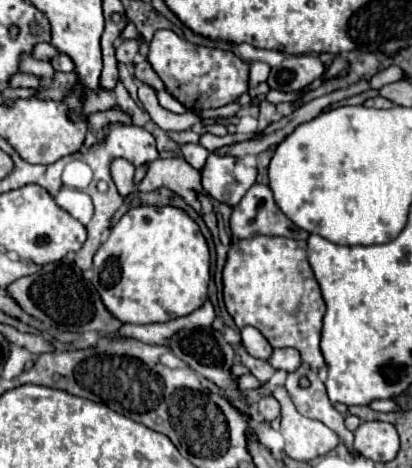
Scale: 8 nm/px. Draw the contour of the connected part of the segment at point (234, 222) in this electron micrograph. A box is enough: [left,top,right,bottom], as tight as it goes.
[230,183,308,239]

